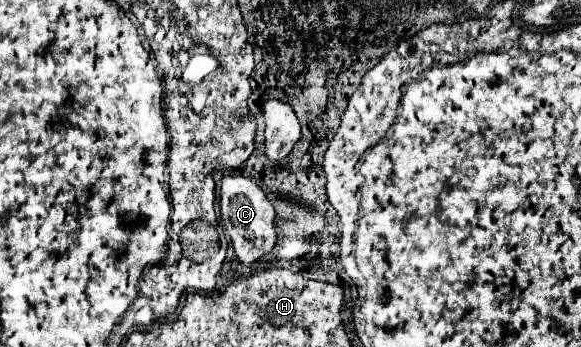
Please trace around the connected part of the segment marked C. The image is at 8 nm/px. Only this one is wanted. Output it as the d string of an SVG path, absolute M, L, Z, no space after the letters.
M228 174L222 178L222 196L220 196L220 208L222 208L222 222L226 232L230 234L236 260L242 266L252 266L260 258L264 258L274 246L276 246L276 230L274 230L274 206L268 202L262 188L252 182L250 178L244 178L240 174Z

